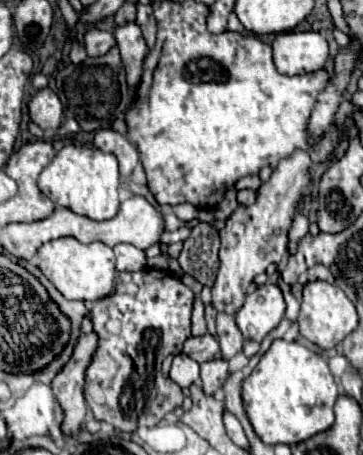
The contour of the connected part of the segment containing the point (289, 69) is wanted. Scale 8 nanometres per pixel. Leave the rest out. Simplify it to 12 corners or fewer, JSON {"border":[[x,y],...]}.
{"border":[[282,32],[272,48],[278,72],[320,70],[328,42],[318,32]]}

